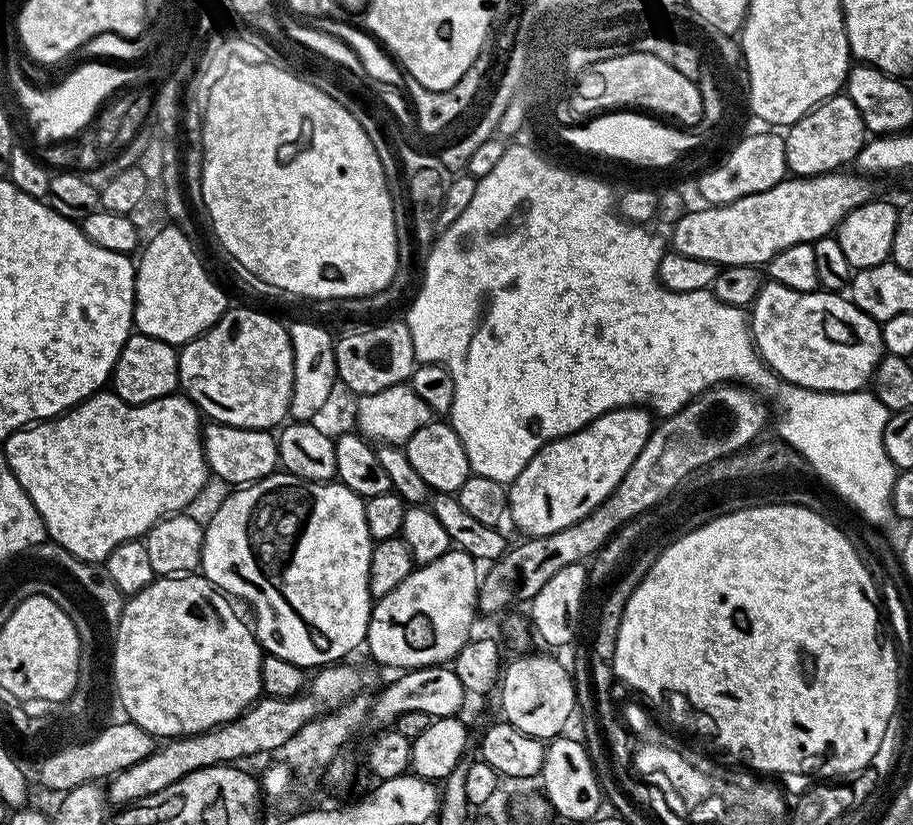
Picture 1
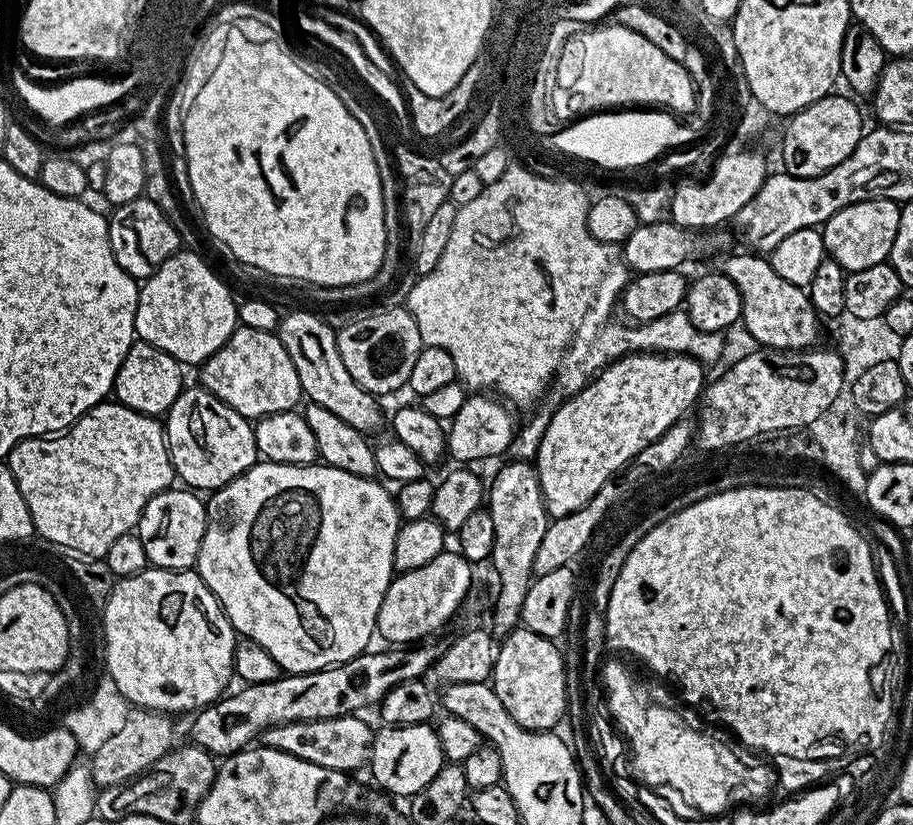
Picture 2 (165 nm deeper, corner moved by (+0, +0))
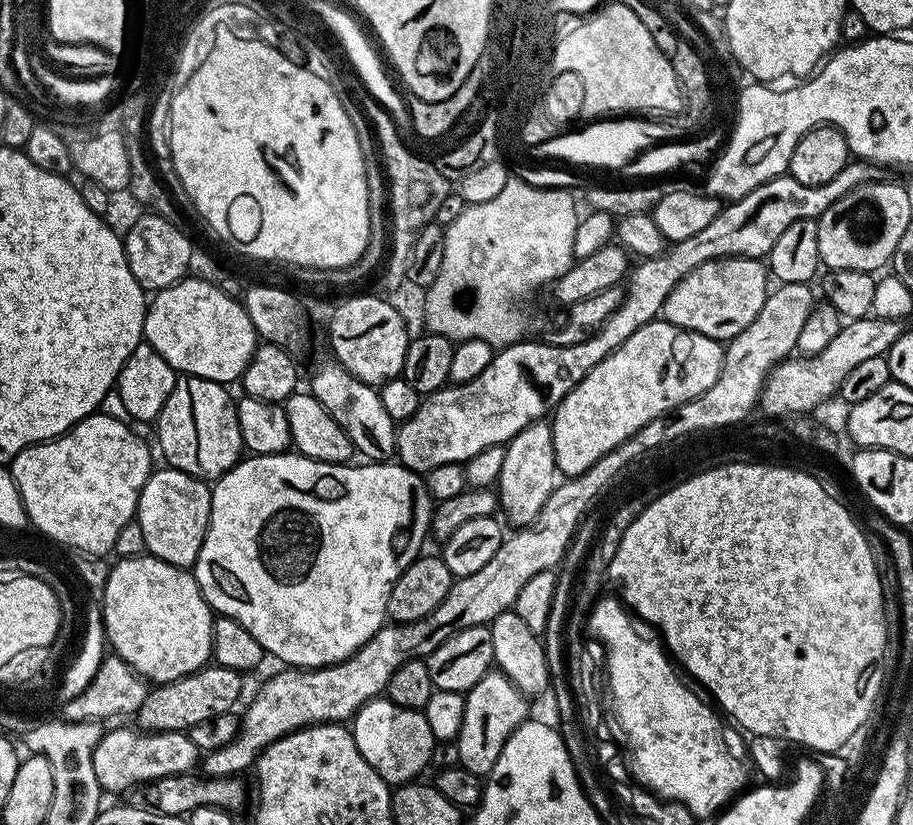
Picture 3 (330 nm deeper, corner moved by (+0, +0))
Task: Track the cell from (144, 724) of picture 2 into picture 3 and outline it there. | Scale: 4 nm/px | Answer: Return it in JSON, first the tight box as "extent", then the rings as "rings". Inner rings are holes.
{"extent":[135,662,245,732],"rings":[[[215,662],[209,663],[194,674],[155,685],[146,694],[146,702],[142,702],[135,712],[135,723],[145,732],[188,732],[200,722],[233,711],[244,692],[244,680],[245,677],[239,672],[223,668]]]}

